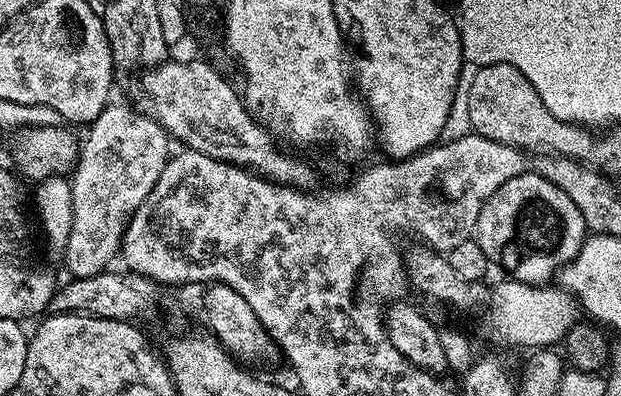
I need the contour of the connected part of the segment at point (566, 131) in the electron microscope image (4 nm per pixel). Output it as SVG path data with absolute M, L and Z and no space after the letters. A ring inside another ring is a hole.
M505 63L477 68L468 89L466 105L473 132L484 139L508 146L544 145L556 153L568 153L572 147L573 124L556 118L547 109L540 94L518 69Z

